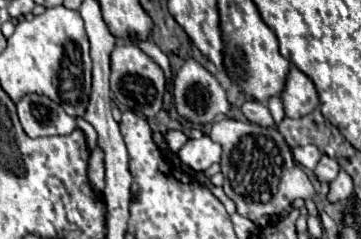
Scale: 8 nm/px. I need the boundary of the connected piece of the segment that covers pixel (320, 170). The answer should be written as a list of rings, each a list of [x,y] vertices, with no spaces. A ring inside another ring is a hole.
[[[322,155],[320,163],[318,163],[318,165],[316,165],[316,169],[314,169],[316,177],[318,177],[320,181],[326,181],[326,183],[330,183],[330,181],[338,175],[338,171],[340,171],[338,161],[336,161],[336,159],[332,159],[332,157],[328,157],[328,155]]]

